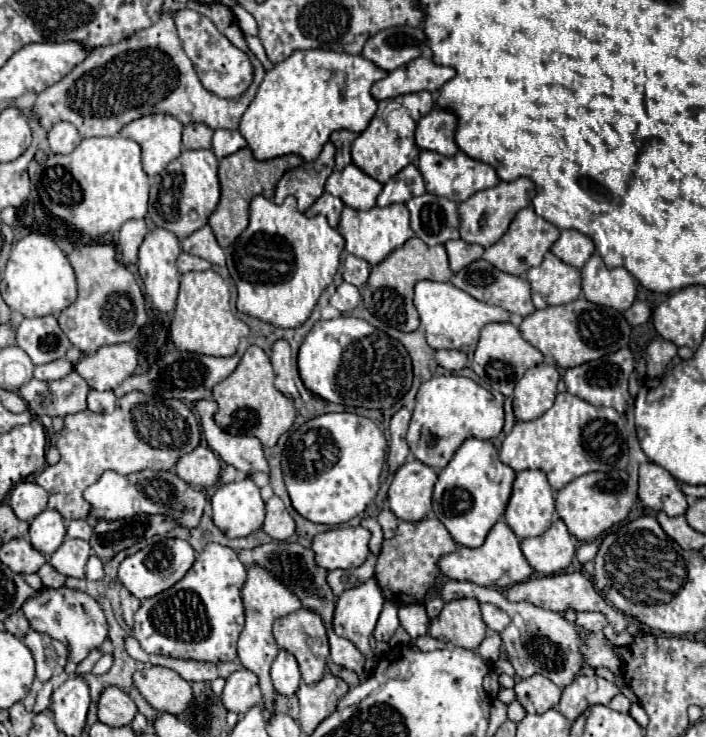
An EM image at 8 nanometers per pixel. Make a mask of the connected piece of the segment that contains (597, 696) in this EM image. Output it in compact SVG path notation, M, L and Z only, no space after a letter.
M589 674L589 676L579 676L575 678L569 686L563 688L563 696L557 704L557 710L567 718L567 720L577 720L583 710L593 704L603 704L609 706L611 698L619 694L621 688L601 676Z

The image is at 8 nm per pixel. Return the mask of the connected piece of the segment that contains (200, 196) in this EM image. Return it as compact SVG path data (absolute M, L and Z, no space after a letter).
M183 150L177 160L173 160L153 178L147 218L153 222L153 226L165 228L183 240L207 224L207 218L219 204L219 196L221 190L215 154L211 150Z

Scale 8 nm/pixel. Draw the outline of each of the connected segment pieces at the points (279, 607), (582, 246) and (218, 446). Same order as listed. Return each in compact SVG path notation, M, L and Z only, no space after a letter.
M253 566L247 572L247 582L241 590L241 596L243 596L243 604L245 604L247 622L245 622L243 634L239 638L239 644L237 644L239 662L247 670L257 674L259 686L261 686L261 692L263 692L263 700L265 700L265 710L269 712L269 718L273 718L275 712L277 712L275 710L277 692L271 684L269 668L271 668L271 662L275 660L275 656L279 652L279 646L275 644L275 638L273 638L273 622L277 618L283 618L283 616L289 616L289 614L297 612L301 606L299 606L299 600L281 582L275 582L275 578L271 578L271 574L267 574L267 570L259 570L259 566Z
M561 230L559 240L551 246L551 252L569 266L581 268L587 258L595 252L595 244L585 234L577 230Z
M213 400L197 402L197 412L209 448L217 452L225 464L235 466L243 474L255 474L255 472L269 474L269 464L263 454L263 444L251 436L225 434L213 420L215 410L217 406Z

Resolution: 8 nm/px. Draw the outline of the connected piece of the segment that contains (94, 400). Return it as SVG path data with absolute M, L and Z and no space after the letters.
M91 390L87 402L89 402L89 410L93 410L93 412L111 412L111 410L115 410L117 398L111 390L107 390L107 392Z

